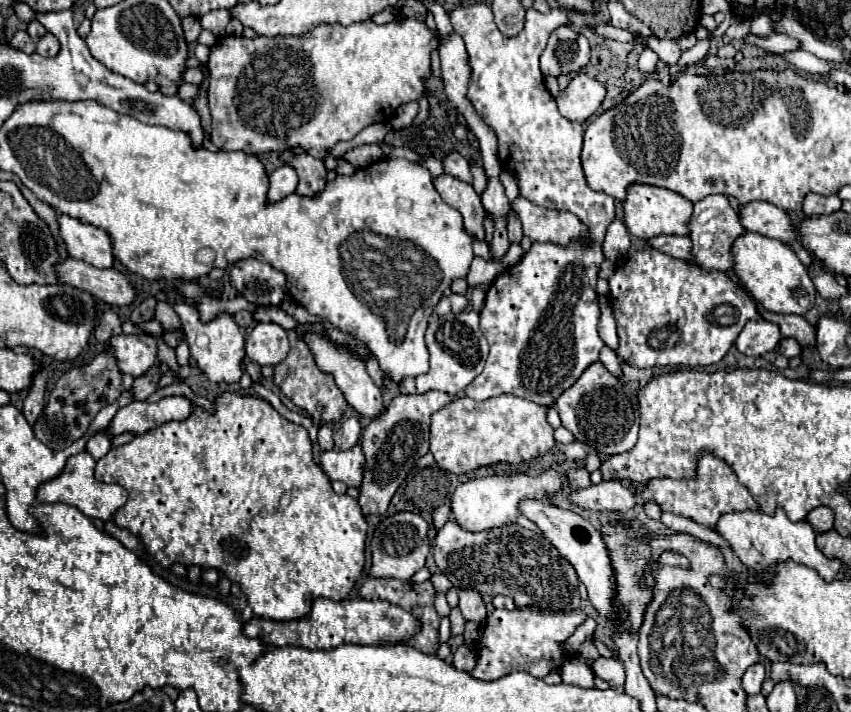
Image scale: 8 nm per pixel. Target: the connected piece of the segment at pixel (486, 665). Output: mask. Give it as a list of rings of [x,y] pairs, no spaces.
[[[520,607],[514,611],[494,609],[494,613],[486,619],[482,639],[478,643],[476,667],[468,673],[480,681],[496,681],[500,677],[506,677],[510,671],[524,671],[538,679],[544,679],[552,673],[560,673],[566,655],[564,643],[572,637],[576,627],[584,623],[584,619],[586,613],[580,609],[570,613],[542,611],[534,607]]]

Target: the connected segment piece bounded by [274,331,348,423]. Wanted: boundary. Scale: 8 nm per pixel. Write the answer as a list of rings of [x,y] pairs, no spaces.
[[[292,331],[288,335],[292,341],[290,353],[286,355],[286,359],[280,365],[274,367],[274,383],[282,389],[282,393],[296,407],[306,409],[314,421],[318,421],[318,423],[338,421],[348,407],[340,389],[336,389],[336,383],[332,381],[332,377],[328,377],[328,373],[320,373],[320,369],[316,369],[316,363],[312,361],[312,353],[308,353],[308,347],[304,345],[304,341],[300,341],[300,337],[296,337],[296,333],[292,333]]]

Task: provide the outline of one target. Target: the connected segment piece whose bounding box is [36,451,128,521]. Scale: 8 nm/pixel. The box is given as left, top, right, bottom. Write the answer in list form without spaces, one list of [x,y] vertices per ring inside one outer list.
[[[84,451],[84,453],[72,455],[66,461],[64,471],[56,479],[46,481],[44,485],[40,485],[40,489],[36,493],[36,499],[40,503],[66,503],[66,505],[72,505],[72,507],[80,509],[84,515],[88,515],[92,519],[110,521],[114,517],[114,513],[128,501],[128,491],[120,485],[106,485],[106,483],[96,481],[94,459],[92,459],[90,453]]]

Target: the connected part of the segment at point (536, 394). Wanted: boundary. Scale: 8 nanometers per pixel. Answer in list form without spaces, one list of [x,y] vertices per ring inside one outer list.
[[[534,243],[530,251],[516,263],[502,271],[486,291],[486,303],[480,311],[480,331],[490,343],[490,355],[484,371],[464,389],[464,393],[476,401],[496,397],[500,393],[512,393],[538,405],[552,405],[582,371],[598,361],[598,353],[604,341],[598,337],[596,325],[600,309],[596,305],[596,279],[598,267],[604,261],[602,245],[594,247],[558,247],[552,243]]]

